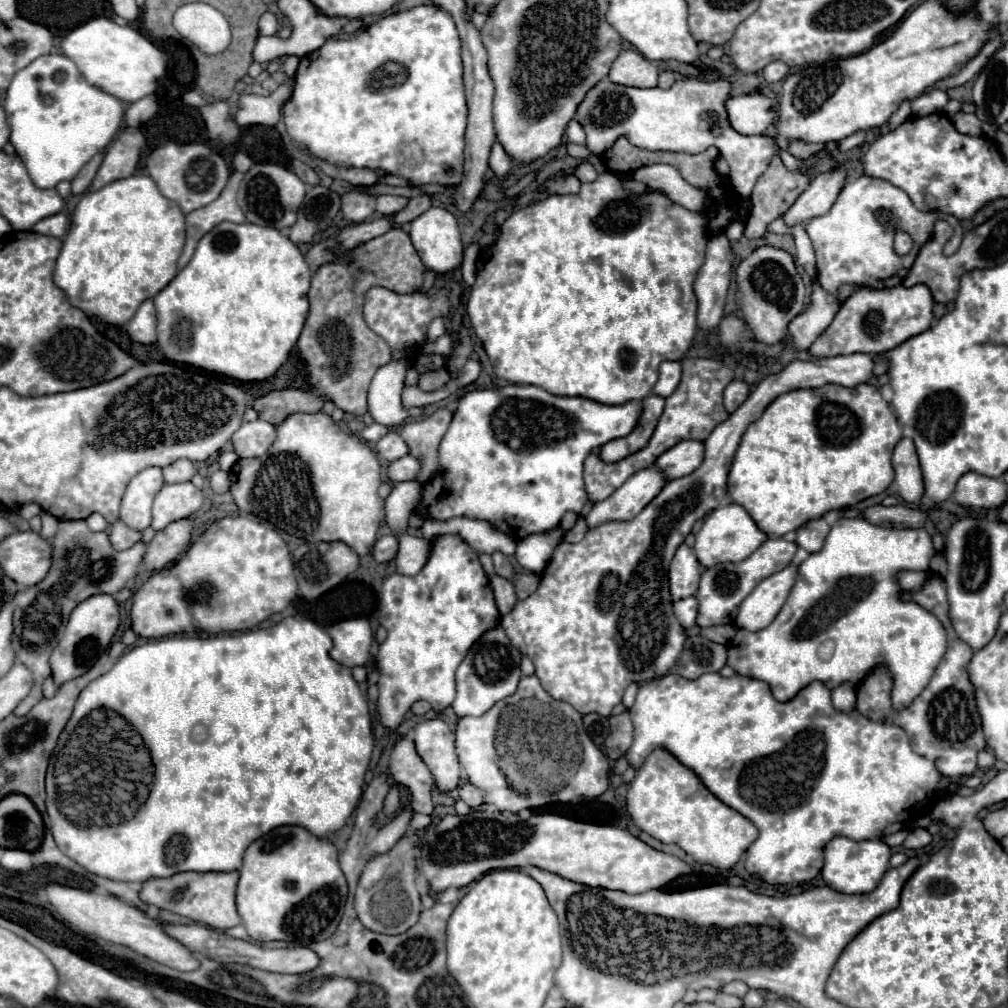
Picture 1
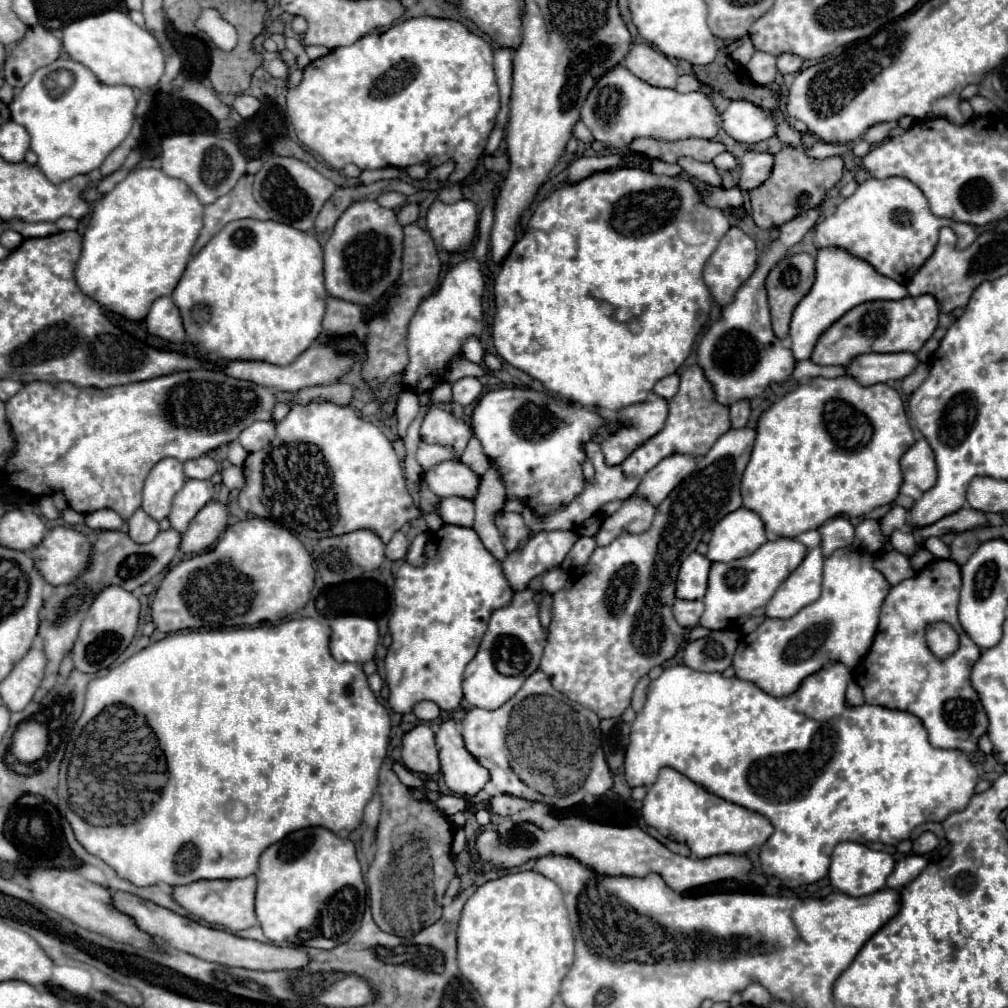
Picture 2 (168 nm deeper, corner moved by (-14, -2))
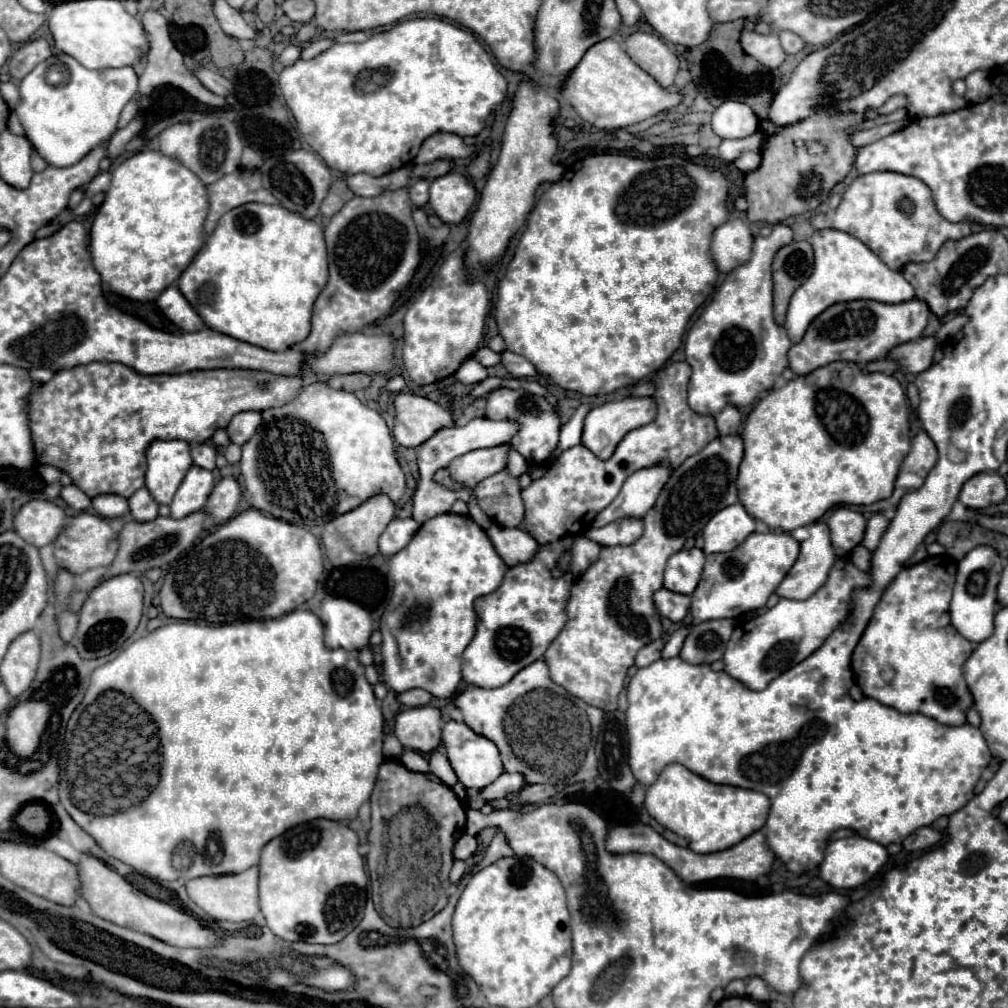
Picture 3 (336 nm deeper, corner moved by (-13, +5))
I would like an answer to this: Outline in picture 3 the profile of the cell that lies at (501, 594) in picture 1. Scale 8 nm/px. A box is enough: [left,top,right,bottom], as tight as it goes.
[487,525,539,567]

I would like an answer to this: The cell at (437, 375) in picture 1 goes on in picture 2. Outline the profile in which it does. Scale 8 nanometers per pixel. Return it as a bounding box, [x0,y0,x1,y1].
[420,404,472,460]

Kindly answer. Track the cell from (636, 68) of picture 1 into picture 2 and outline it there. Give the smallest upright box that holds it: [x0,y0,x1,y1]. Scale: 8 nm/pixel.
[622,44,678,88]

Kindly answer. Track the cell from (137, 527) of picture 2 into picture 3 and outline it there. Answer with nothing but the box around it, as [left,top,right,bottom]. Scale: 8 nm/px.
[129,487,159,523]

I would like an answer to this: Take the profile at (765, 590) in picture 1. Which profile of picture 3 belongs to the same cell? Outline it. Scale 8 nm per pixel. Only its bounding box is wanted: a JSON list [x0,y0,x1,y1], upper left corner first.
[777,521,835,599]

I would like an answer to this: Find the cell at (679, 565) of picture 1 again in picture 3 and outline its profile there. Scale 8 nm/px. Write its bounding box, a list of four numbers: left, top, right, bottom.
[663,547,705,595]

